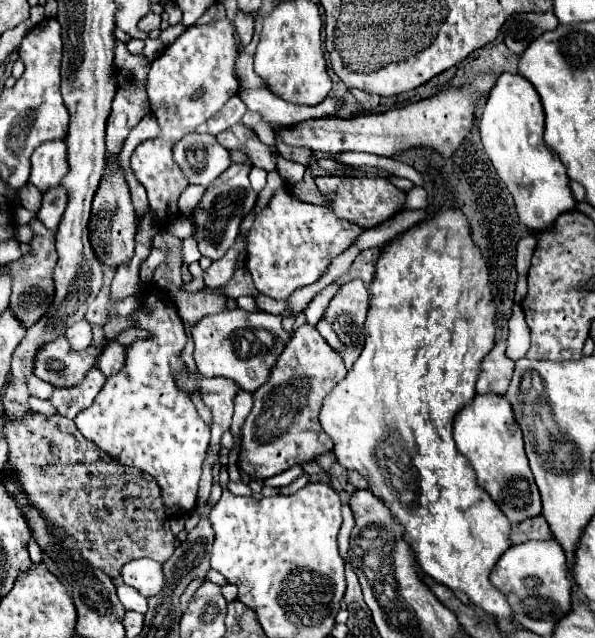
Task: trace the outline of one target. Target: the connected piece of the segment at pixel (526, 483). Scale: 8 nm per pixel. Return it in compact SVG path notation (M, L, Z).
M475 394L473 402L457 412L453 422L453 436L457 450L475 468L479 486L489 492L489 496L511 522L521 522L541 514L541 496L525 456L523 434L505 396Z

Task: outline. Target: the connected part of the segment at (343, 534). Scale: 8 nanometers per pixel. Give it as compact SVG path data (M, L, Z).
M343 504L343 526L341 526L341 532L339 532L339 552L341 552L341 556L347 558L347 560L349 560L347 548L349 548L351 528L353 528L353 514L351 514L349 504Z

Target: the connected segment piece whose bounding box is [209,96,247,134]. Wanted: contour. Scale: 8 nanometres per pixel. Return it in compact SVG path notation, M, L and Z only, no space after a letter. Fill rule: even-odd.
M231 96L231 100L227 100L227 104L209 120L209 132L219 134L225 128L237 124L243 118L243 112L247 112L247 106L243 104L243 100L239 96Z

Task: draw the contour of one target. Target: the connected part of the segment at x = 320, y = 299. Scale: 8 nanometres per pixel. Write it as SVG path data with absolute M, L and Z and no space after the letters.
M335 280L335 282L331 282L321 294L317 294L317 296L307 304L307 308L303 310L303 314L305 314L305 318L307 318L307 322L309 322L311 326L315 326L315 324L319 322L319 318L323 316L327 304L329 304L329 300L331 300L331 296L335 296L337 288L339 288L339 286L337 286L337 280Z

